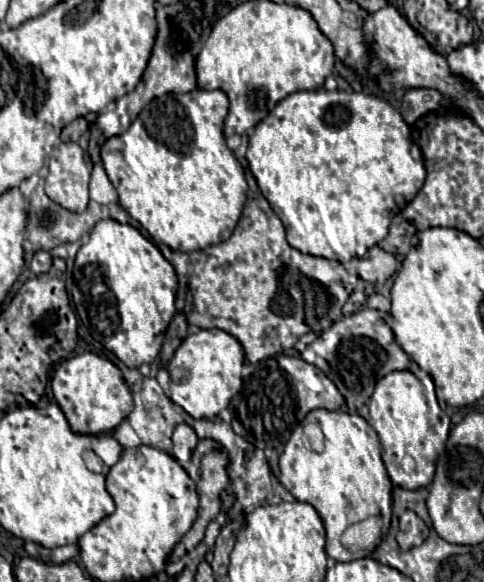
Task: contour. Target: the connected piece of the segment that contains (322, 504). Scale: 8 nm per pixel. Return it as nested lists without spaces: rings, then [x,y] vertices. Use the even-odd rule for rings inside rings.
[[[316,409],[316,411],[310,411],[304,420],[302,420],[302,423],[294,429],[292,437],[288,439],[288,443],[284,447],[284,453],[280,457],[280,473],[282,473],[280,475],[280,483],[296,499],[302,501],[302,503],[310,503],[318,511],[318,515],[320,515],[320,519],[324,523],[324,529],[326,529],[326,553],[334,561],[354,561],[366,557],[381,542],[382,530],[383,536],[388,534],[392,516],[393,486],[381,457],[378,435],[376,435],[376,431],[360,415],[350,415],[348,412],[341,410]],[[368,517],[378,517],[378,521],[380,521],[380,535],[378,535],[378,539],[372,545],[368,545],[366,549],[358,549],[358,553],[348,551],[340,543],[342,533],[350,525],[360,523],[360,521],[364,521]]]

